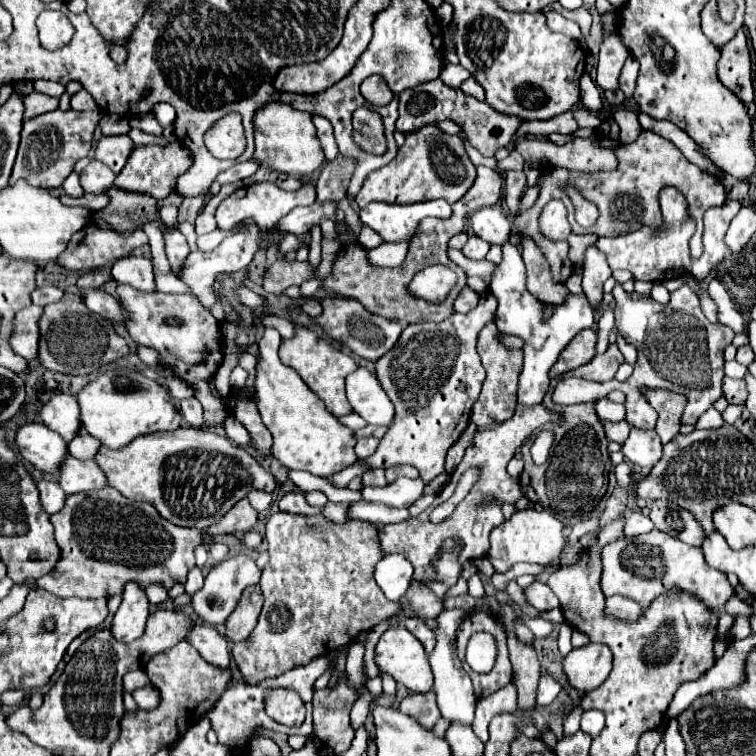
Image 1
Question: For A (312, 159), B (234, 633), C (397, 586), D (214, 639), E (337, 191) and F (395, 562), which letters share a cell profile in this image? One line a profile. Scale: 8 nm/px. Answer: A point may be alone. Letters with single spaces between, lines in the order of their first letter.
A
B
C F
D
E

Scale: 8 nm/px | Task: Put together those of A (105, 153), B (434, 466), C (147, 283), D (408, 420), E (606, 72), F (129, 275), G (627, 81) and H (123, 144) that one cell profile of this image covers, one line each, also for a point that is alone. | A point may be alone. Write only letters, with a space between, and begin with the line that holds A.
A H
B D
C F
E
G

